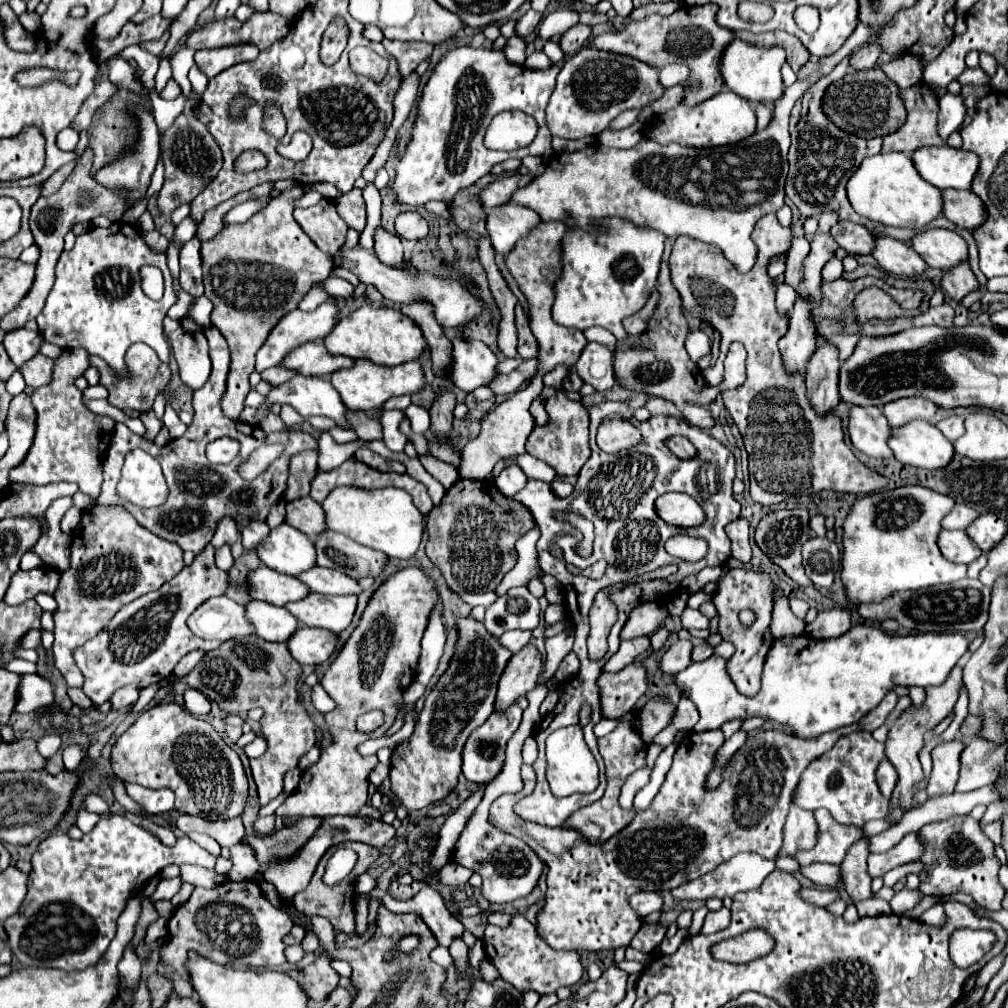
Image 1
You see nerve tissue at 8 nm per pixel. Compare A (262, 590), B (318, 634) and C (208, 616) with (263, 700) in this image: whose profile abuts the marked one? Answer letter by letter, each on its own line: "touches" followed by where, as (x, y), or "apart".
A: apart
B: touches (292, 655)
C: touches (236, 636)

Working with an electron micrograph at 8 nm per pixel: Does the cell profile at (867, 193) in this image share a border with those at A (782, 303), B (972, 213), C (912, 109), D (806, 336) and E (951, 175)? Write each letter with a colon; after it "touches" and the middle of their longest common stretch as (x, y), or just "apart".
A: apart
B: touches (941, 203)
C: touches (897, 151)
D: apart
E: touches (922, 177)

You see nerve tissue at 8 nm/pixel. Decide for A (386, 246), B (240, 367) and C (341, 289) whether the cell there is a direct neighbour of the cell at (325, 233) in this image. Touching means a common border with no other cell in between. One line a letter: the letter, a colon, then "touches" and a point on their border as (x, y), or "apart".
A: apart
B: touches (308, 235)
C: apart

